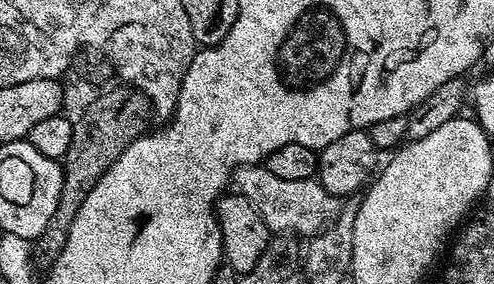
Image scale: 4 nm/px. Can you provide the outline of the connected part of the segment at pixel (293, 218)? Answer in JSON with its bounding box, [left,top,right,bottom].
[233,164,341,239]

